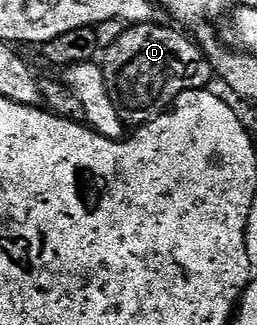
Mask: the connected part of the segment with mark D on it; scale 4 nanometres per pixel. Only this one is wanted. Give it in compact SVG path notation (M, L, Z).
M161 22L151 24L133 24L125 27L122 38L114 42L106 49L102 56L102 67L106 86L110 90L110 98L118 110L118 114L124 119L125 125L139 126L149 124L154 118L158 118L167 112L180 97L188 92L199 92L207 89L211 80L214 80L212 62L208 59L205 49L199 48L188 36L179 32L181 29L167 28Z

